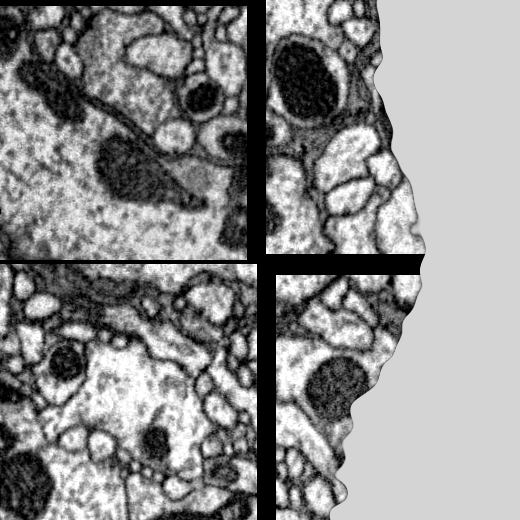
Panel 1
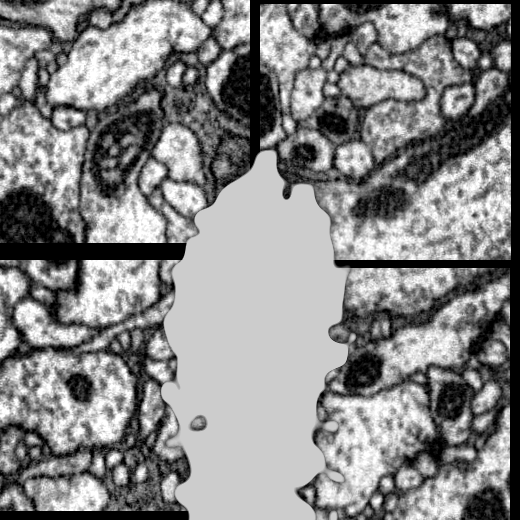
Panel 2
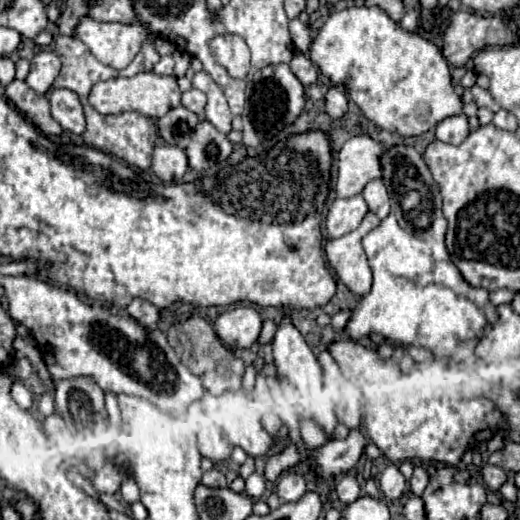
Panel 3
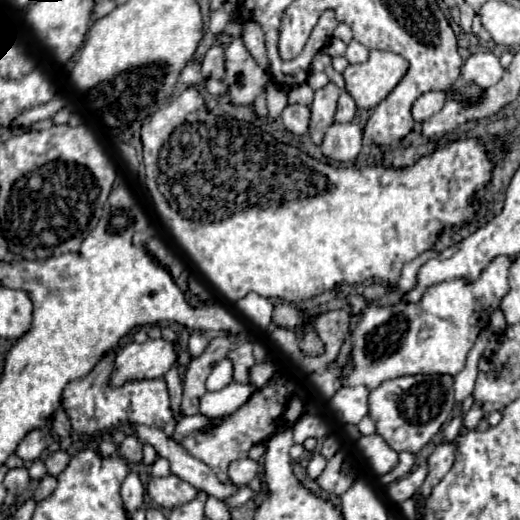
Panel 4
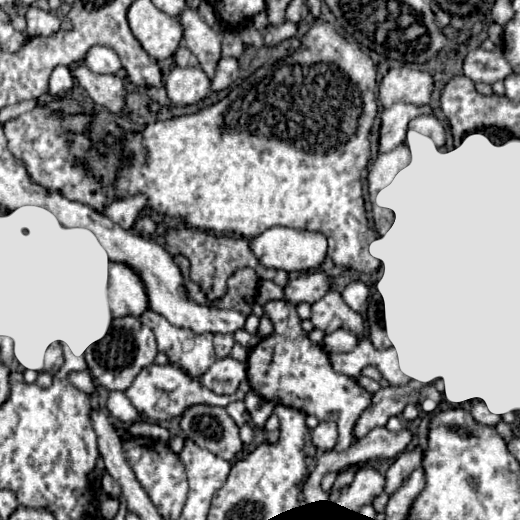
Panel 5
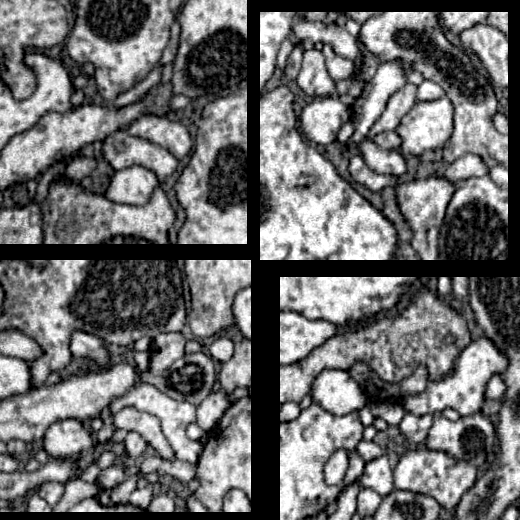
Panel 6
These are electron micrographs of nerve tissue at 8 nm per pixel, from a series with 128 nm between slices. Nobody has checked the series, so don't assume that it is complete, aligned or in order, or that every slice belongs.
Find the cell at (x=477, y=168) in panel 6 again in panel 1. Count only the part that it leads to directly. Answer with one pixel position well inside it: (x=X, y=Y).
(x=66, y=60)

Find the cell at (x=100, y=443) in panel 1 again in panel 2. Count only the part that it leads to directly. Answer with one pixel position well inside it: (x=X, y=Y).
(x=407, y=478)

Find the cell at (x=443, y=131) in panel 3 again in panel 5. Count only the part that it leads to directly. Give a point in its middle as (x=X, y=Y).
(x=480, y=67)

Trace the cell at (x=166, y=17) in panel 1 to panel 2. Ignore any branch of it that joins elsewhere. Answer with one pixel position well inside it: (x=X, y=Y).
(x=364, y=36)

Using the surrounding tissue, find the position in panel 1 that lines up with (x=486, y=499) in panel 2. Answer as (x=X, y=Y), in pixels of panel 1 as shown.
(x=28, y=456)

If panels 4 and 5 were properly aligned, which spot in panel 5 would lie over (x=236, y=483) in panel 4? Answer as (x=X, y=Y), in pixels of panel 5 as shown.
(x=325, y=442)

